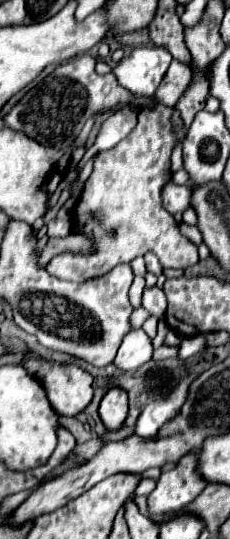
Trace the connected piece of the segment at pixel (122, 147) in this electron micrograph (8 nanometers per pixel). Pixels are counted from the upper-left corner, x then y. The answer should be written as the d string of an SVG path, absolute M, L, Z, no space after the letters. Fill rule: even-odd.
M154 98L140 108L136 128L118 146L94 158L92 174L72 214L72 232L88 236L94 242L92 252L62 252L54 256L46 264L50 274L62 280L84 282L110 272L118 264L130 264L136 256L144 256L146 252L154 252L164 268L184 270L198 262L198 248L180 234L180 226L162 206L162 186L172 180L172 150L186 136L174 130L172 112L172 108L166 108Z

